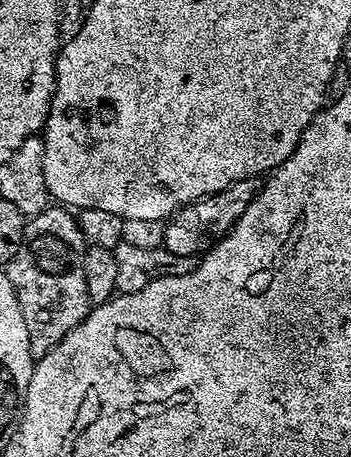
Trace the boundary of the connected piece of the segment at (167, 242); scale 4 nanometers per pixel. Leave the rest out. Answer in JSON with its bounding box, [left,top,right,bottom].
[163,178,261,257]

